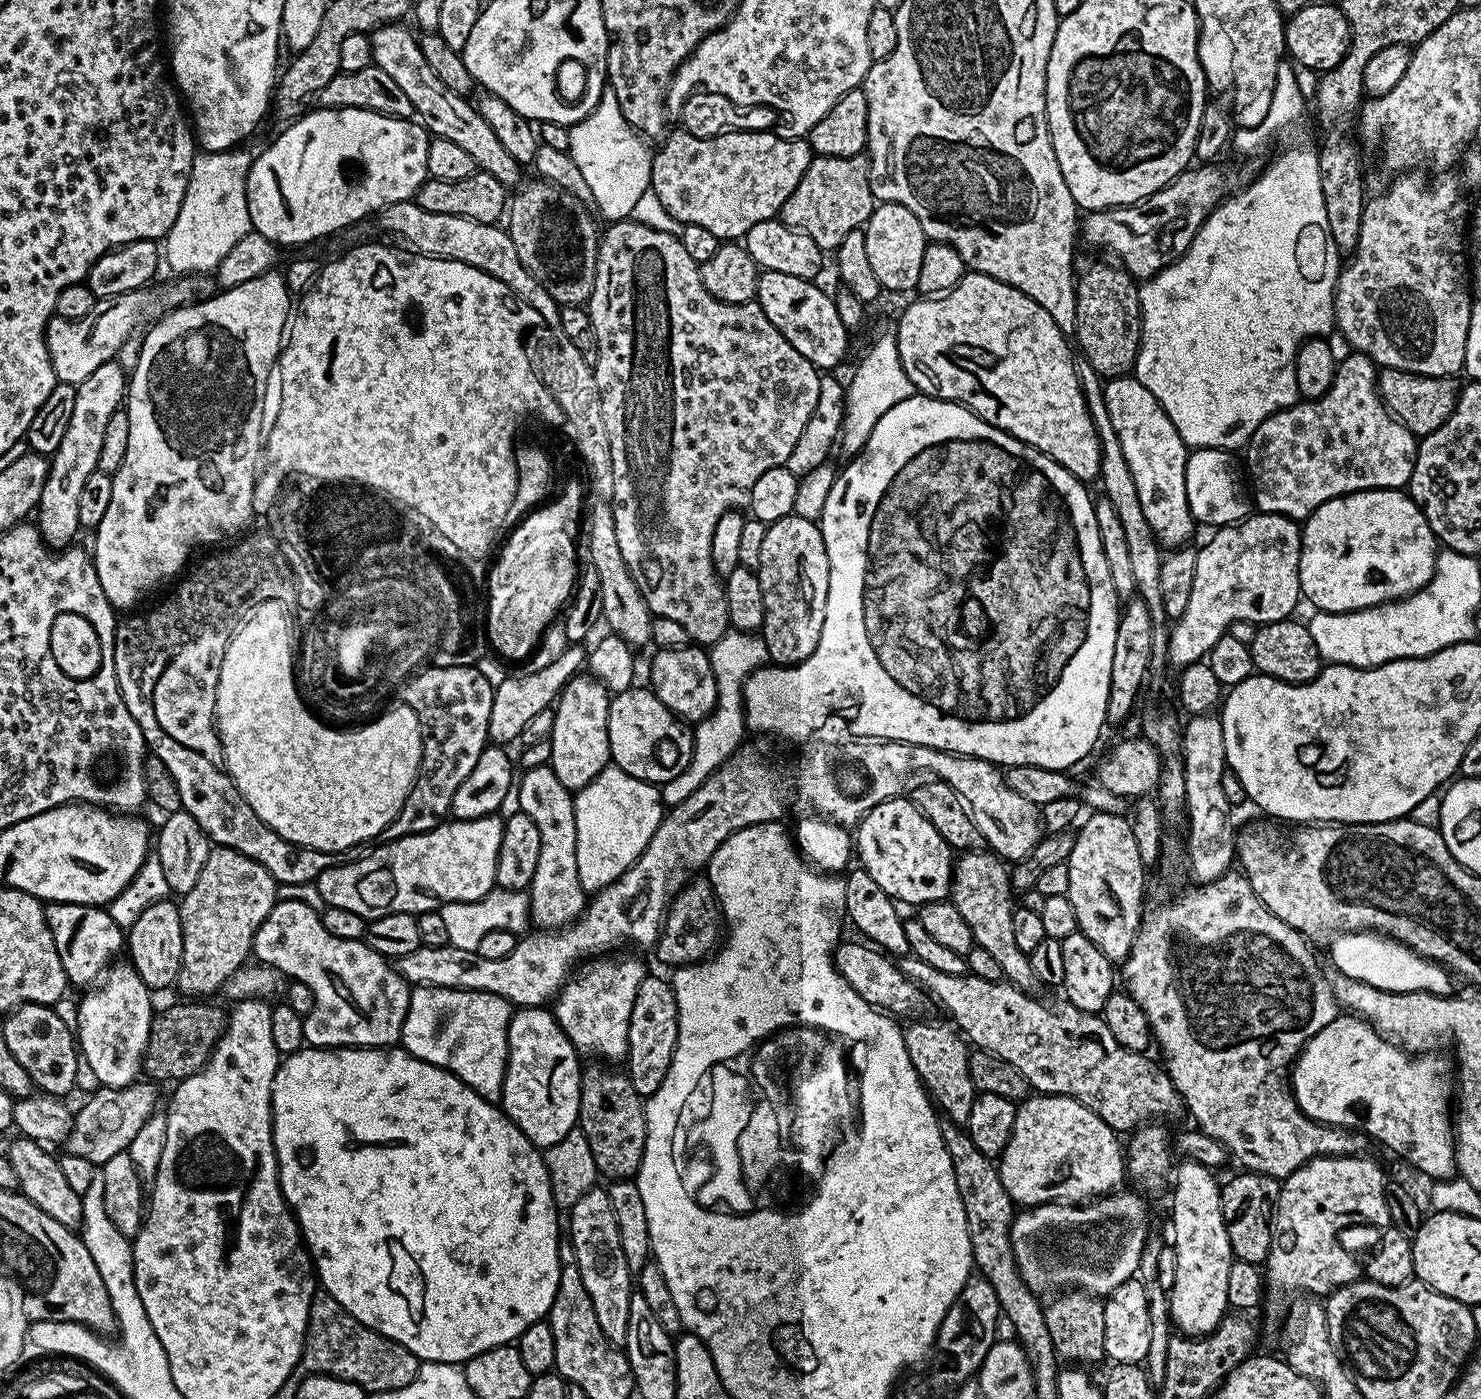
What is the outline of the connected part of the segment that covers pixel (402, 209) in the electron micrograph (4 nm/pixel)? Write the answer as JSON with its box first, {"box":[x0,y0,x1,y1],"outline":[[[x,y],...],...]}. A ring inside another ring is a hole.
{"box":[378,199,568,346],"outline":[[[415,199],[399,200],[397,204],[387,204],[378,213],[380,224],[388,232],[397,232],[417,253],[425,256],[437,256],[443,260],[466,262],[506,285],[523,303],[531,306],[537,317],[544,319],[546,327],[552,331],[552,340],[562,346],[568,344],[566,334],[560,321],[560,305],[522,266],[518,258],[518,250],[514,250],[514,242],[510,238],[507,227],[500,224],[474,222],[474,218],[462,218],[458,214],[430,214],[430,210],[422,210]]]}

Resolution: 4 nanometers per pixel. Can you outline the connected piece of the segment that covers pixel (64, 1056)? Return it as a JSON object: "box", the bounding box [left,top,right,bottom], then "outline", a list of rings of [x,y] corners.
{"box":[2,1004,80,1097],"outline":[[[24,1004],[20,1008],[12,1009],[3,1017],[3,1020],[2,1030],[6,1034],[6,1046],[10,1046],[10,1054],[14,1054],[14,1058],[18,1058],[22,1070],[26,1070],[26,1074],[30,1074],[33,1085],[41,1093],[49,1096],[67,1097],[67,1092],[76,1088],[75,1075],[80,1053],[73,1029],[68,1028],[66,1022],[62,1022],[62,1018],[58,1018],[55,1007],[46,1004]]]}

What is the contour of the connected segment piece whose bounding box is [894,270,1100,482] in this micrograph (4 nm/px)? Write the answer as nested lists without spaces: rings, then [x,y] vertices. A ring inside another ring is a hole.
[[[971,270],[965,271],[964,277],[950,291],[935,298],[919,299],[914,301],[901,314],[900,321],[895,321],[894,324],[898,338],[898,358],[902,358],[902,370],[906,370],[906,378],[910,378],[913,389],[917,393],[933,396],[936,400],[951,400],[954,404],[964,405],[990,426],[1003,432],[1009,432],[1011,436],[1018,438],[1023,444],[1029,444],[1030,447],[1037,448],[1039,452],[1045,452],[1050,459],[1061,464],[1070,474],[1074,474],[1077,480],[1081,482],[1095,481],[1100,475],[1100,440],[1093,428],[1093,422],[1088,414],[1088,407],[1080,389],[1074,363],[1074,352],[1070,347],[1069,337],[1065,336],[1062,330],[1058,330],[1054,318],[1050,318],[1050,314],[1046,314],[1046,310],[1042,310],[1042,306],[1038,306],[1038,302],[1034,302],[1034,298],[1022,294],[1022,290],[1018,290],[1006,282],[998,282],[981,272]]]

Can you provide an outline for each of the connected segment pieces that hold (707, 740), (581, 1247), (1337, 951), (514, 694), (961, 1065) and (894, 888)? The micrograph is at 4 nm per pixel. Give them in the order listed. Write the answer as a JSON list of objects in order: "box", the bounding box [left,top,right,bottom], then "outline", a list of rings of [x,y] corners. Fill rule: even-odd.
[{"box":[660,630,768,807],"outline":[[[729,630],[708,650],[711,670],[714,671],[716,701],[709,715],[695,723],[692,733],[692,752],[686,770],[660,790],[660,798],[667,807],[677,805],[682,799],[688,798],[717,769],[736,752],[743,743],[742,736],[746,733],[744,719],[744,684],[751,672],[767,665],[768,651],[761,635],[748,632]]]},{"box":[566,1186,634,1345],"outline":[[[597,1186],[582,1194],[582,1198],[574,1202],[569,1216],[572,1217],[566,1220],[566,1232],[572,1235],[572,1252],[576,1255],[576,1265],[582,1274],[582,1286],[586,1286],[586,1294],[590,1294],[594,1318],[598,1318],[598,1326],[602,1326],[602,1334],[606,1334],[611,1344],[623,1345],[628,1338],[634,1276],[626,1266],[622,1242],[618,1242],[618,1222],[614,1222],[614,1210],[607,1191]]]},{"box":[1330,932,1455,996],"outline":[[[1343,932],[1331,940],[1330,956],[1339,975],[1364,981],[1384,992],[1428,992],[1433,996],[1452,996],[1455,993],[1453,977],[1443,965],[1418,955],[1392,937],[1381,933]]]},{"box":[488,646,586,746],"outline":[[[569,646],[564,649],[562,654],[558,654],[558,658],[554,658],[554,662],[550,662],[550,666],[533,672],[521,671],[520,676],[508,676],[501,684],[495,685],[492,693],[492,705],[490,706],[490,718],[488,719],[488,738],[493,745],[508,746],[511,740],[513,742],[519,741],[522,729],[526,727],[526,722],[530,722],[530,718],[534,718],[534,714],[553,707],[554,701],[560,695],[561,688],[585,667],[586,652],[585,649],[582,649],[583,647],[580,646]]]},{"box":[903,1020,978,1126],"outline":[[[920,1020],[917,1024],[903,1029],[904,1041],[906,1050],[910,1054],[910,1062],[925,1092],[934,1101],[935,1107],[947,1119],[964,1126],[970,1118],[970,1106],[974,1106],[974,1098],[978,1095],[974,1082],[970,1082],[970,1062],[968,1061],[970,1048],[965,1037],[955,1027],[945,1024],[935,1024],[932,1020]]]},{"box":[854,795,954,906],"outline":[[[903,795],[874,806],[860,819],[854,828],[854,852],[859,867],[866,869],[870,878],[901,905],[919,906],[949,899],[954,850],[946,838],[934,830],[930,818]]]}]

